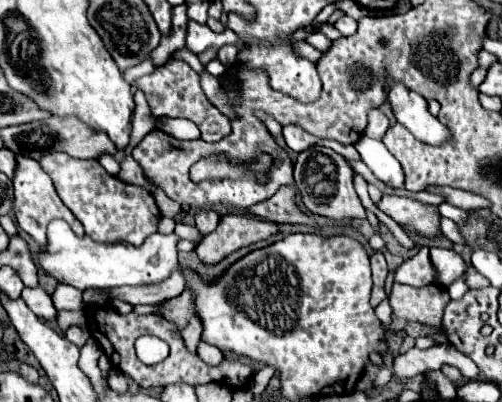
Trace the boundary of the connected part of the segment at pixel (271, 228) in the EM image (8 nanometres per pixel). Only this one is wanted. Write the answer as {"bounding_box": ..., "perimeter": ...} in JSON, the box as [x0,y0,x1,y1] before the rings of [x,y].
{"bounding_box":[195,214,277,264],"perimeter":[[[227,214],[219,220],[219,226],[197,244],[195,250],[203,262],[215,264],[233,250],[265,240],[275,232],[277,226],[273,222],[255,220],[253,216],[243,218],[237,214]]]}

